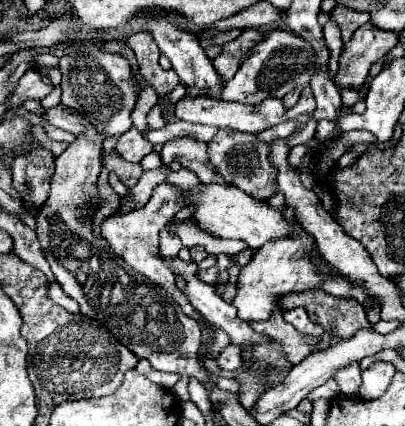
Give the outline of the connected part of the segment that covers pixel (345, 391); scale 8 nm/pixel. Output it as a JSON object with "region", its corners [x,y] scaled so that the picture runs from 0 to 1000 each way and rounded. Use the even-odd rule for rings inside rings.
{"region":[[[867,852],[859,862],[837,869],[825,890],[835,899],[844,927],[877,932],[894,901],[886,852]]]}

